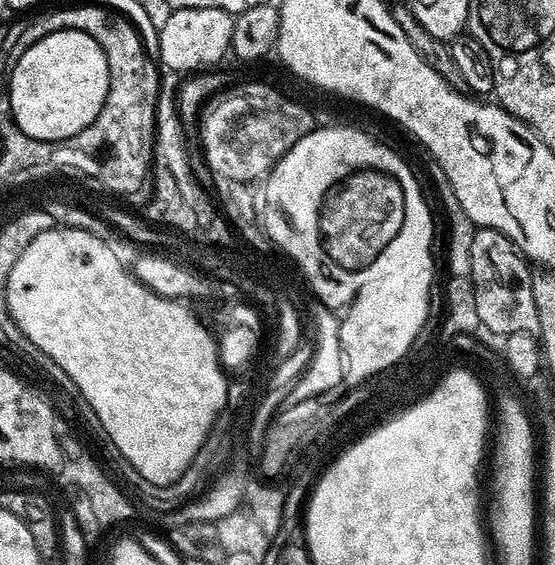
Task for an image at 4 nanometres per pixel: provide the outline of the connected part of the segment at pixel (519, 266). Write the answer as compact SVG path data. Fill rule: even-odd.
M478 228L472 238L472 282L479 322L498 332L533 333L538 324L531 273L531 265L509 238L491 228Z

